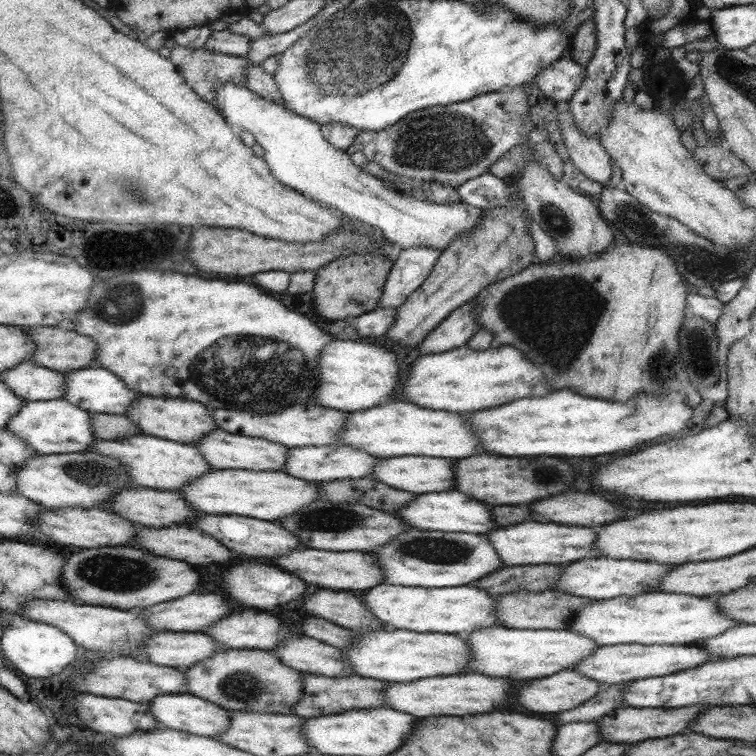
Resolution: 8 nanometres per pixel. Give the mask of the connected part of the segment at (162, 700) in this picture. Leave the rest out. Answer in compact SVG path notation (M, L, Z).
M190 692L157 695L148 704L154 720L162 727L191 733L194 736L206 737L207 739L215 739L229 728L229 712L219 707L219 705L213 704L211 701L193 696Z

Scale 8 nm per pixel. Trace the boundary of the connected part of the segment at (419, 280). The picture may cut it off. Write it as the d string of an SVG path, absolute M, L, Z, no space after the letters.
M424 247L401 249L383 286L378 308L397 309L430 277L441 251Z

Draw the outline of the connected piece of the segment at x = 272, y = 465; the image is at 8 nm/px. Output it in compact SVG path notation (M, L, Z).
M215 428L210 434L203 435L203 439L193 444L206 458L211 469L243 469L250 471L279 471L287 464L287 451L291 448L283 444L275 444L274 441L265 440L257 436L239 436L235 433L223 432Z

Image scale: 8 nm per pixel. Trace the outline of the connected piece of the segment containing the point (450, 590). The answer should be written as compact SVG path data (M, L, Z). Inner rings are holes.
M381 582L379 586L367 589L365 599L362 602L389 629L407 629L411 632L452 634L463 637L464 634L469 634L469 632L477 631L483 627L501 625L498 617L495 616L497 609L495 609L494 596L471 584L462 587L421 588Z

